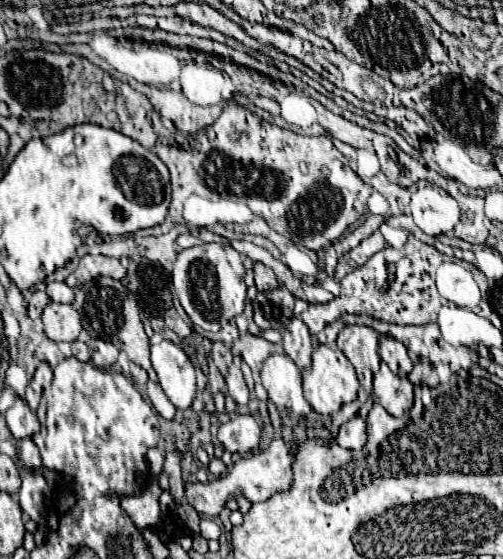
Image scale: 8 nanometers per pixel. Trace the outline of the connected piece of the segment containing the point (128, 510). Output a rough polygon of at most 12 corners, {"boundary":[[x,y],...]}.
{"boundary":[[160,486],[120,500],[138,530],[164,522],[158,506]]}

